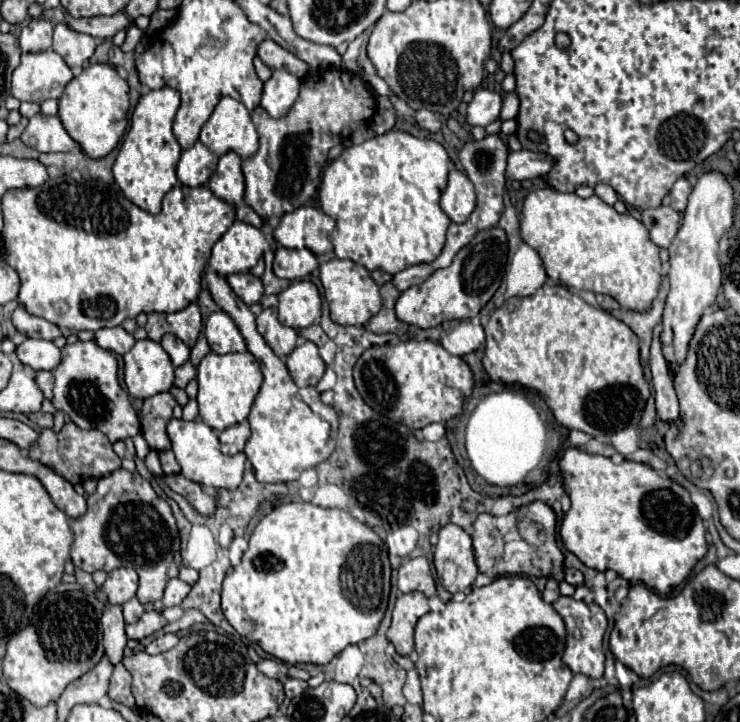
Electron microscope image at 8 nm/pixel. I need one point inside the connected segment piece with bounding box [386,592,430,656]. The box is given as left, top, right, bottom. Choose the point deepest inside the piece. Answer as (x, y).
(409, 607)

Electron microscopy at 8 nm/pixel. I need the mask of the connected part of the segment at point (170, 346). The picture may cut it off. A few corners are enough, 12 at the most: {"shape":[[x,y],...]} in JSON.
{"shape":[[166,334],[160,344],[174,366],[182,366],[190,358],[180,338]]}

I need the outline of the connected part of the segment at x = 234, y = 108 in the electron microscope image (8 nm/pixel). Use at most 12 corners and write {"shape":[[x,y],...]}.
{"shape":[[228,96],[202,126],[199,141],[216,156],[258,150],[246,106]]}

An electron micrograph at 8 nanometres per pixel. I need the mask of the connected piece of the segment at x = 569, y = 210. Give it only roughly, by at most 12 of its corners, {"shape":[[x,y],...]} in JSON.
{"shape":[[534,190],[520,234],[554,282],[648,310],[662,280],[640,220]]}

